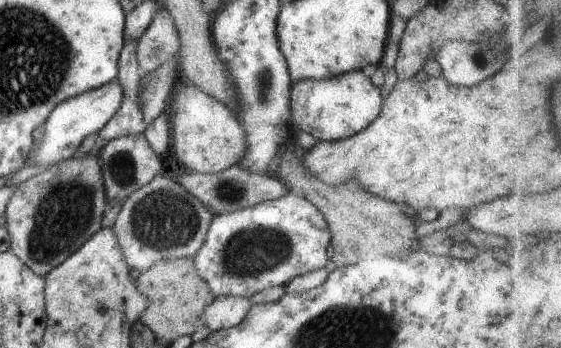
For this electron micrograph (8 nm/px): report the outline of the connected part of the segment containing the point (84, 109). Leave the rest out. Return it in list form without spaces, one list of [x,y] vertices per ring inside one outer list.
[[[118,79],[113,82],[104,84],[99,88],[81,93],[73,98],[68,98],[60,102],[46,119],[44,127],[44,136],[33,145],[31,152],[33,155],[32,165],[48,165],[49,163],[56,164],[57,161],[62,161],[78,155],[78,147],[85,137],[100,131],[106,125],[106,122],[118,111],[122,105],[124,97],[122,84]]]

